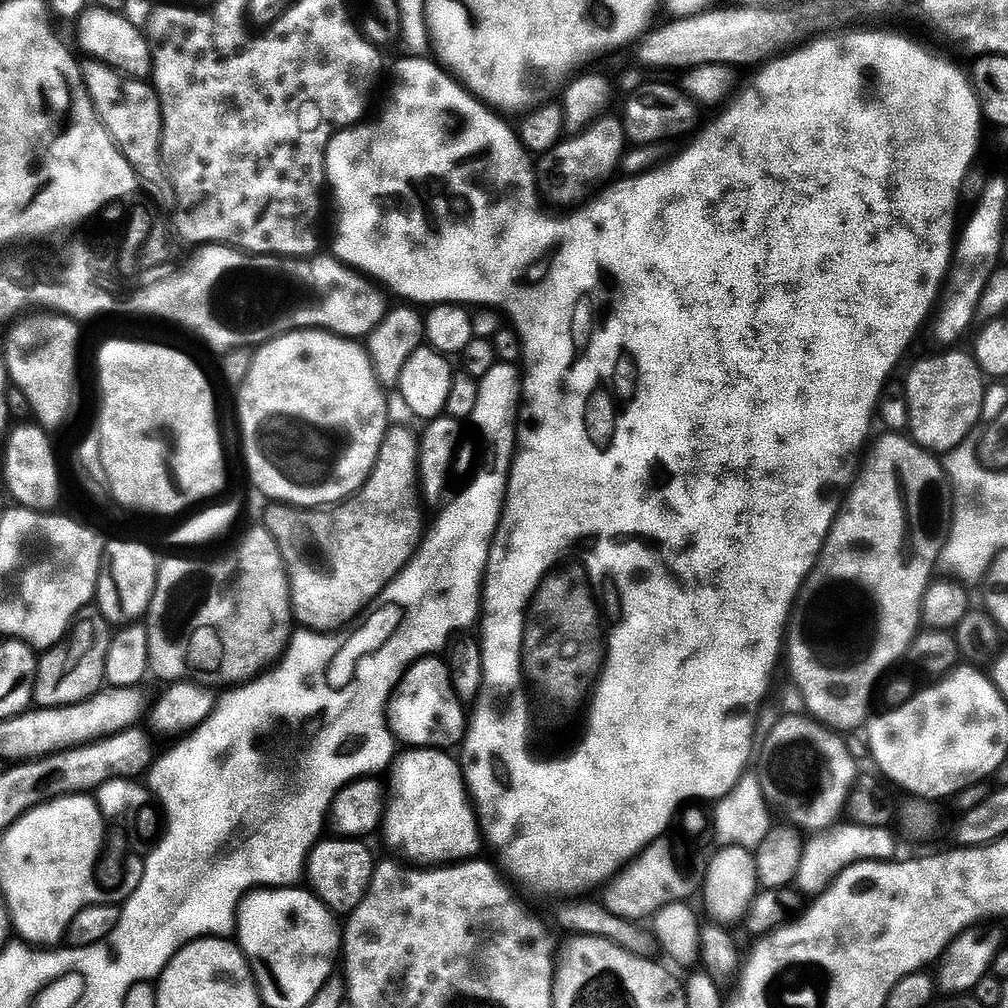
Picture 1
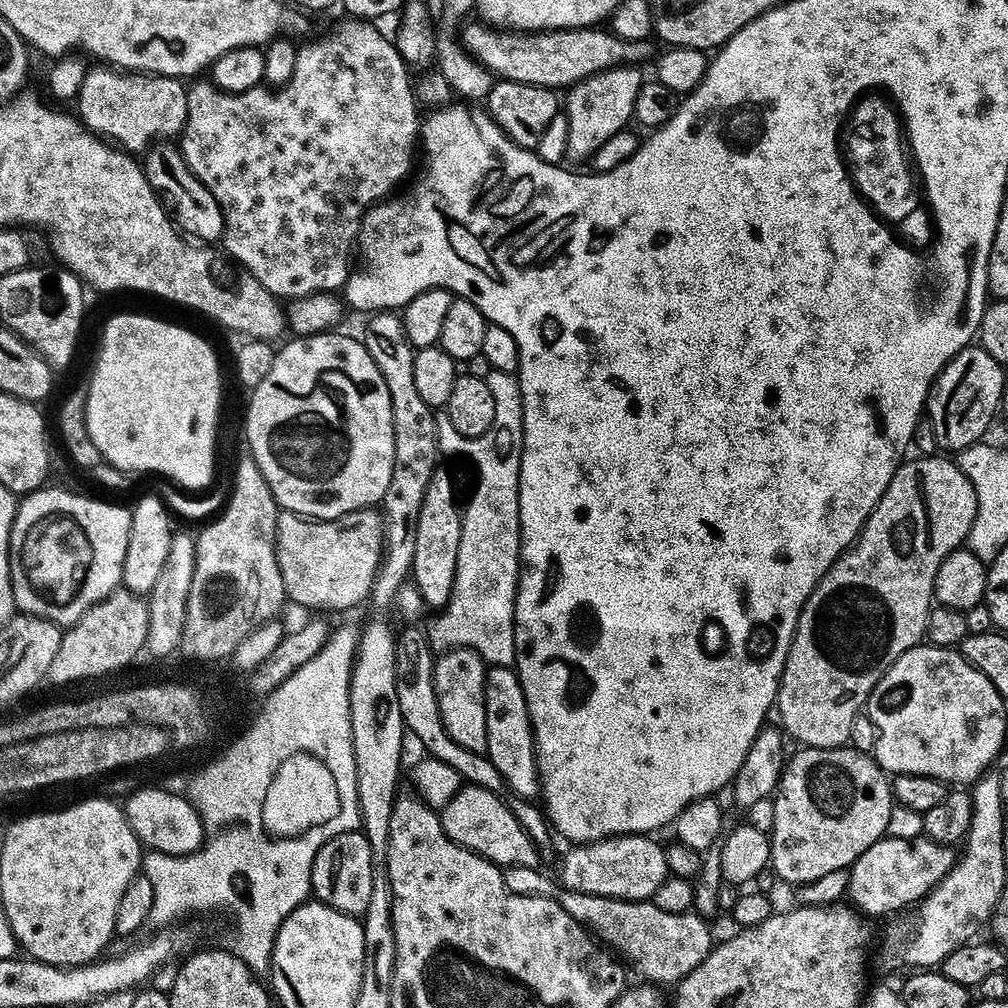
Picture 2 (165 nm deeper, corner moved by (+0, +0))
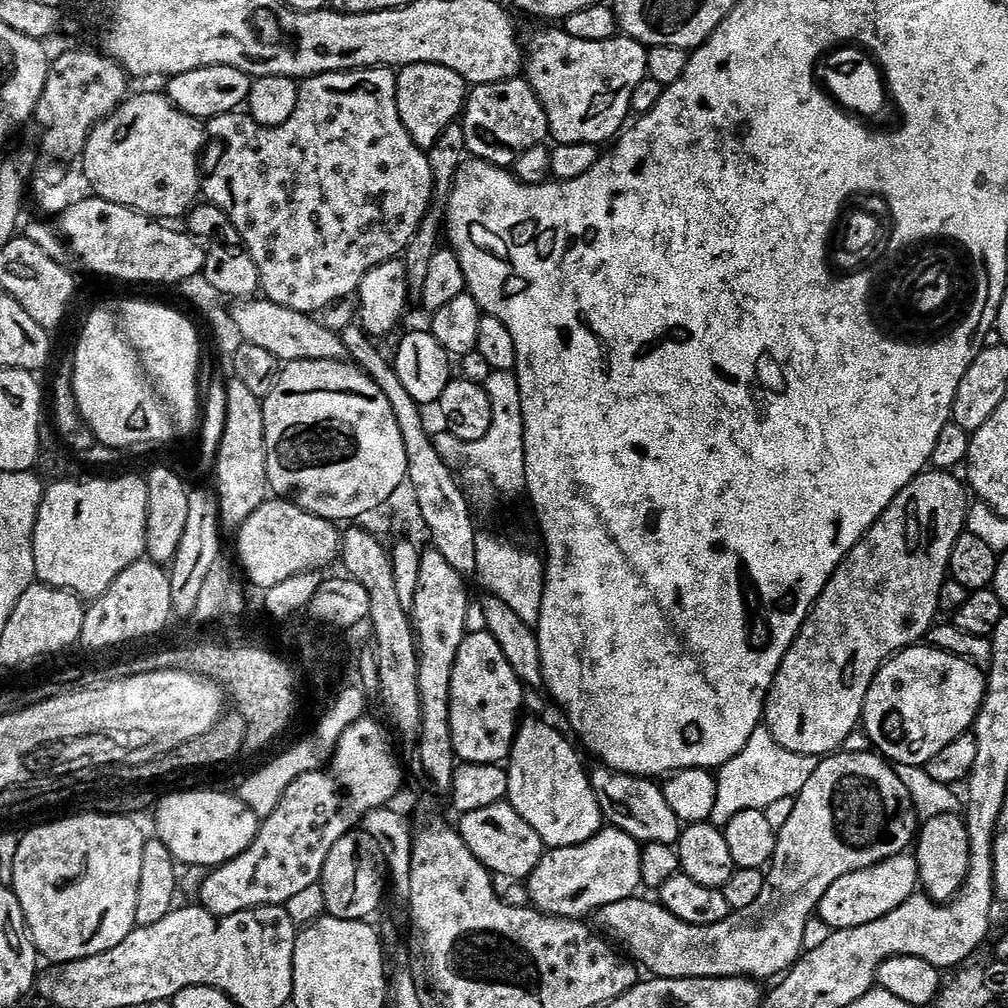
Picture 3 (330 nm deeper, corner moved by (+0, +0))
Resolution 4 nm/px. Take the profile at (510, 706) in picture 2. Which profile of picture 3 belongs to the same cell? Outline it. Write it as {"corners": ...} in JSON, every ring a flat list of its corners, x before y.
{"corners":[[528,720,517,727,516,741,512,744,512,754,506,761,508,773,507,803,512,805,530,826,542,838,542,842,549,849,569,848,578,846,594,838,605,827,604,815,600,813,600,803,596,792,592,789,589,769,584,769,580,756,576,753,577,745,567,740,556,728,551,728,544,720]]}

